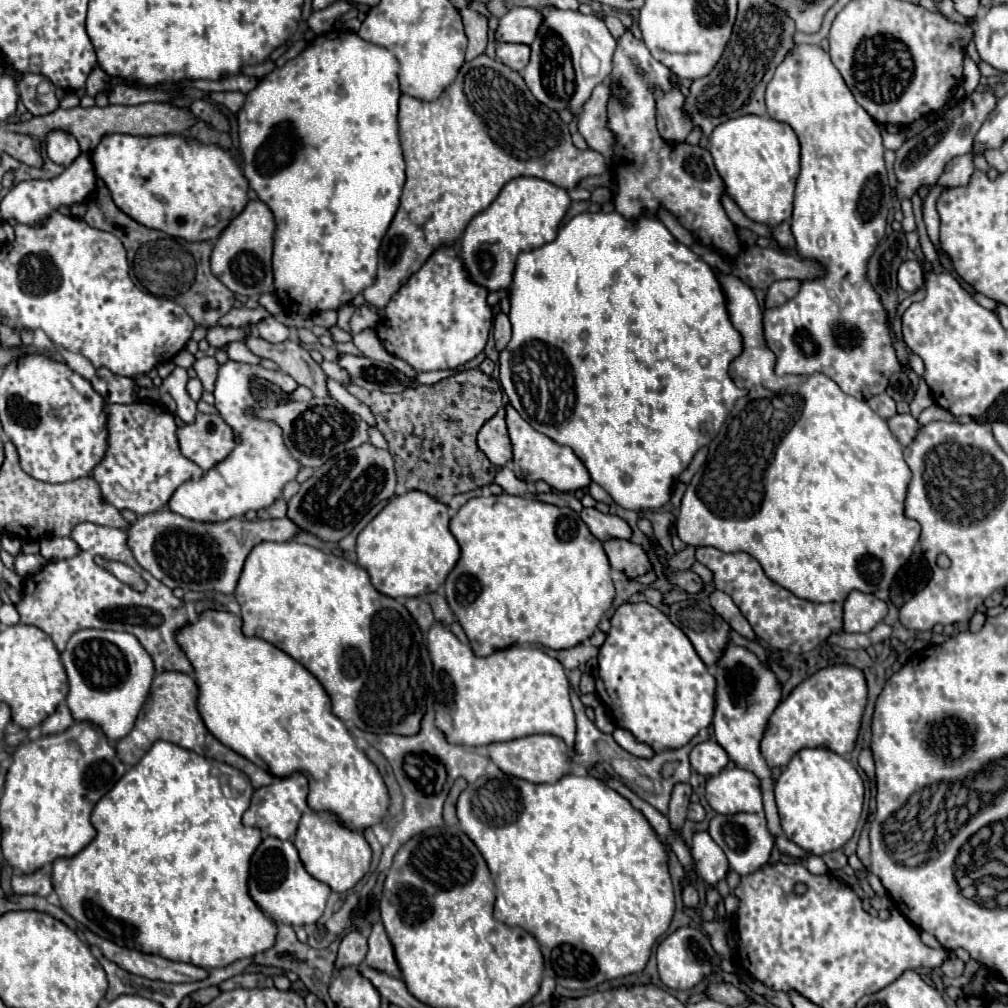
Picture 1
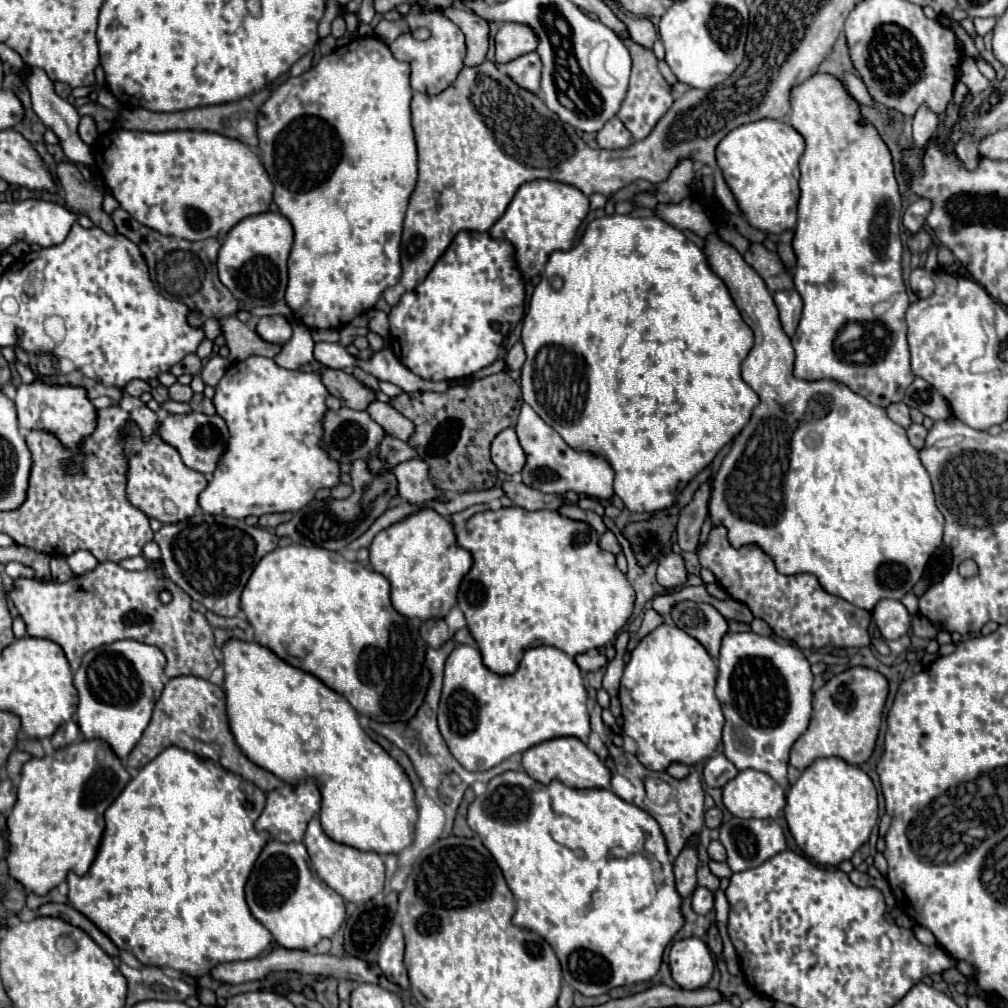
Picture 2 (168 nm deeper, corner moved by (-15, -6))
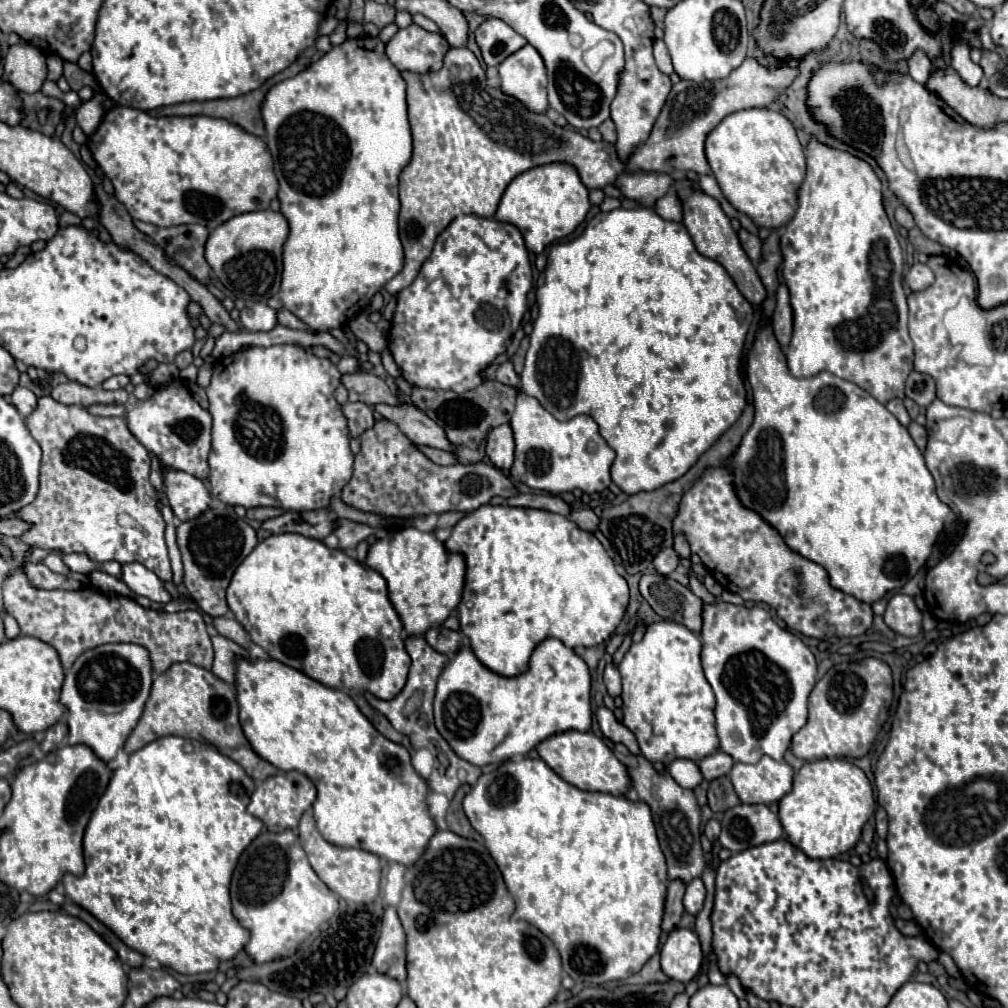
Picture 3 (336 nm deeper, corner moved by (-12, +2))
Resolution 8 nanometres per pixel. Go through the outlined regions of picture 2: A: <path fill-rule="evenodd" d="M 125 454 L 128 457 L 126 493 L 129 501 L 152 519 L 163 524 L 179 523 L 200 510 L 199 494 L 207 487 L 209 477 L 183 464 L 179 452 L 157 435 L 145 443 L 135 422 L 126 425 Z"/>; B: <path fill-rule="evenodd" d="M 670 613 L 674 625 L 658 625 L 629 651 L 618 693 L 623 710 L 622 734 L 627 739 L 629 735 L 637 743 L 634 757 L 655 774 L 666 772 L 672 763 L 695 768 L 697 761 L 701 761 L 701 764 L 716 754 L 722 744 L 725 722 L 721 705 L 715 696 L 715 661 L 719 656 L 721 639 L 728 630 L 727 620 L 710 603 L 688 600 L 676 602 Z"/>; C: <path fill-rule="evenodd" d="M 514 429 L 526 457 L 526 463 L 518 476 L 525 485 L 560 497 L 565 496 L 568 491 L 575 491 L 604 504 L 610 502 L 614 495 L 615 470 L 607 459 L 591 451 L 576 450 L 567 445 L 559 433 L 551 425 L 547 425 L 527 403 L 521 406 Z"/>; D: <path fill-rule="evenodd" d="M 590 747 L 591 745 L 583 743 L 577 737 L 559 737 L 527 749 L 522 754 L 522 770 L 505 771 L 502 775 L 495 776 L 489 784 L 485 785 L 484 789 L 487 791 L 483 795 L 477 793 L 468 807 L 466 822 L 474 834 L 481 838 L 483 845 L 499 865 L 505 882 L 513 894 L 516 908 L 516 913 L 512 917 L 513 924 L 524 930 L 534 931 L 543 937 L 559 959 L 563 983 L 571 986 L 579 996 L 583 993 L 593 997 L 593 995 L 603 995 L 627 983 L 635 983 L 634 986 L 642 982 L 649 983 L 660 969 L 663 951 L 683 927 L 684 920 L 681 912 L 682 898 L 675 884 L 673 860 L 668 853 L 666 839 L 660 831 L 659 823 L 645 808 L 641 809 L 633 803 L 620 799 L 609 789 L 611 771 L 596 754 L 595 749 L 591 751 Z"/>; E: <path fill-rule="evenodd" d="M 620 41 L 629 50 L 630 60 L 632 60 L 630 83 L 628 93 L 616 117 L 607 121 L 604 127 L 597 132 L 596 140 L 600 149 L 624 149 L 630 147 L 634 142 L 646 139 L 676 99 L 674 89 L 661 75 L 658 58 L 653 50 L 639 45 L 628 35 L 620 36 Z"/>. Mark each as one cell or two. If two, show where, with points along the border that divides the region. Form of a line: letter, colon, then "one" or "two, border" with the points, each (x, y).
A: one
B: two, border (674, 625), (692, 636), (715, 660)
C: one
D: two, border (522, 770), (524, 769), (533, 778), (544, 783), (556, 779), (572, 788), (608, 789)
E: two, border (616, 117), (626, 129), (634, 141)

